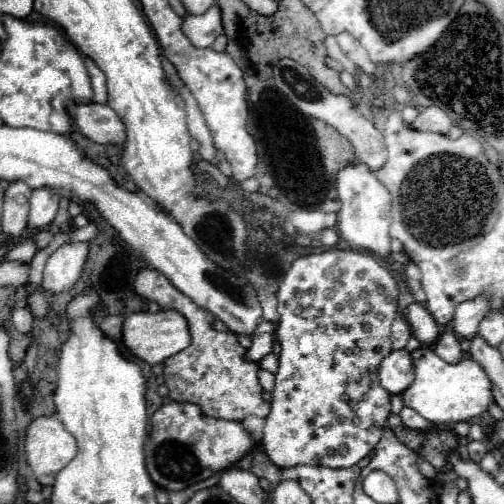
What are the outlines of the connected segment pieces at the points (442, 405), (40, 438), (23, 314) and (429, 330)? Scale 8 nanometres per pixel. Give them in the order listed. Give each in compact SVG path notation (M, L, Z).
M429 346L417 348L415 352L411 352L411 358L415 364L415 380L403 392L403 404L417 410L425 420L437 426L455 424L461 420L469 422L481 416L483 412L487 412L491 404L495 404L491 392L493 384L479 362L471 358L463 358L457 364L449 364L441 360Z
M41 416L27 430L25 454L37 482L51 486L57 472L77 454L77 442L57 418Z
M15 308L15 310L11 310L11 322L17 332L29 334L31 326L33 326L33 316L27 308Z
M413 302L407 306L407 320L411 324L413 336L423 344L433 344L439 334L439 326L433 320L433 316L427 312L427 308L419 302Z

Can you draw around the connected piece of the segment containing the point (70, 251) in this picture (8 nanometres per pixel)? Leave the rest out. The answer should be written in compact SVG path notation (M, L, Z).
M71 242L57 248L45 266L41 288L47 292L67 292L79 280L89 254L87 242Z

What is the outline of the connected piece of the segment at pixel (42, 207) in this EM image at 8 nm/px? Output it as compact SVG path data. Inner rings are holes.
M37 188L31 194L31 210L29 210L29 230L47 228L57 210L59 210L61 194L51 188Z

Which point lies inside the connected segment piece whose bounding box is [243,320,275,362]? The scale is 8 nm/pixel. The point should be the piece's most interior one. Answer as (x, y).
(262, 339)

